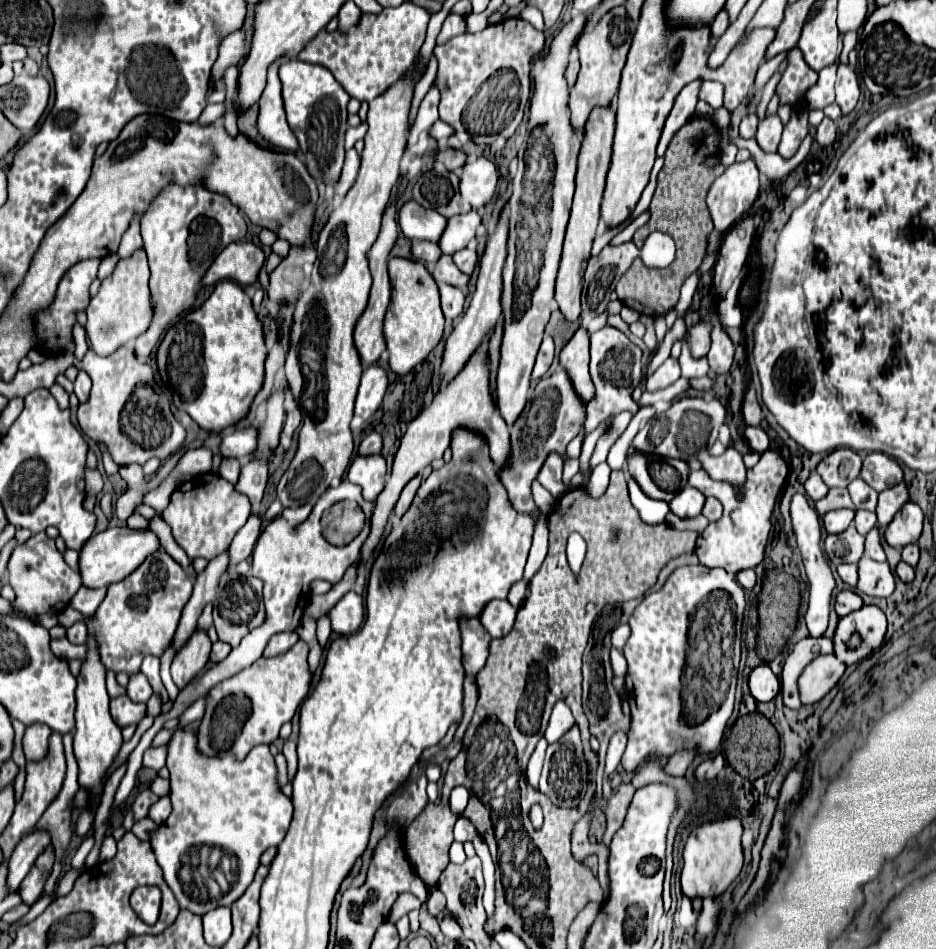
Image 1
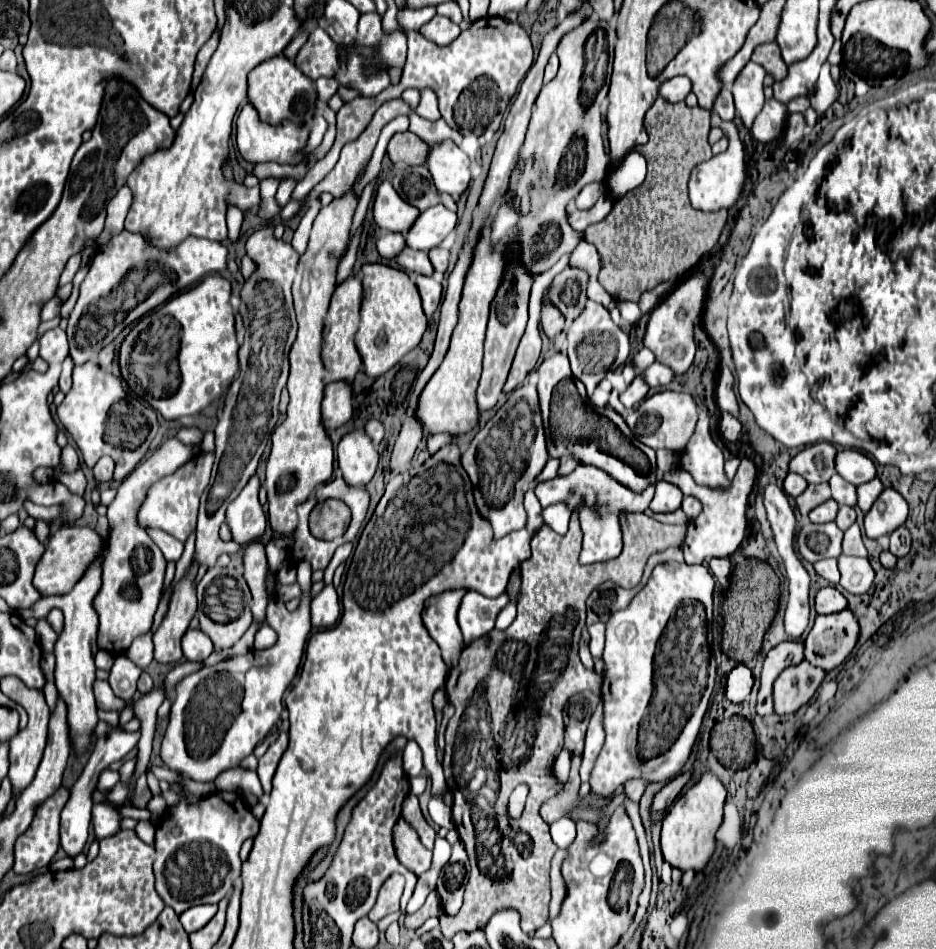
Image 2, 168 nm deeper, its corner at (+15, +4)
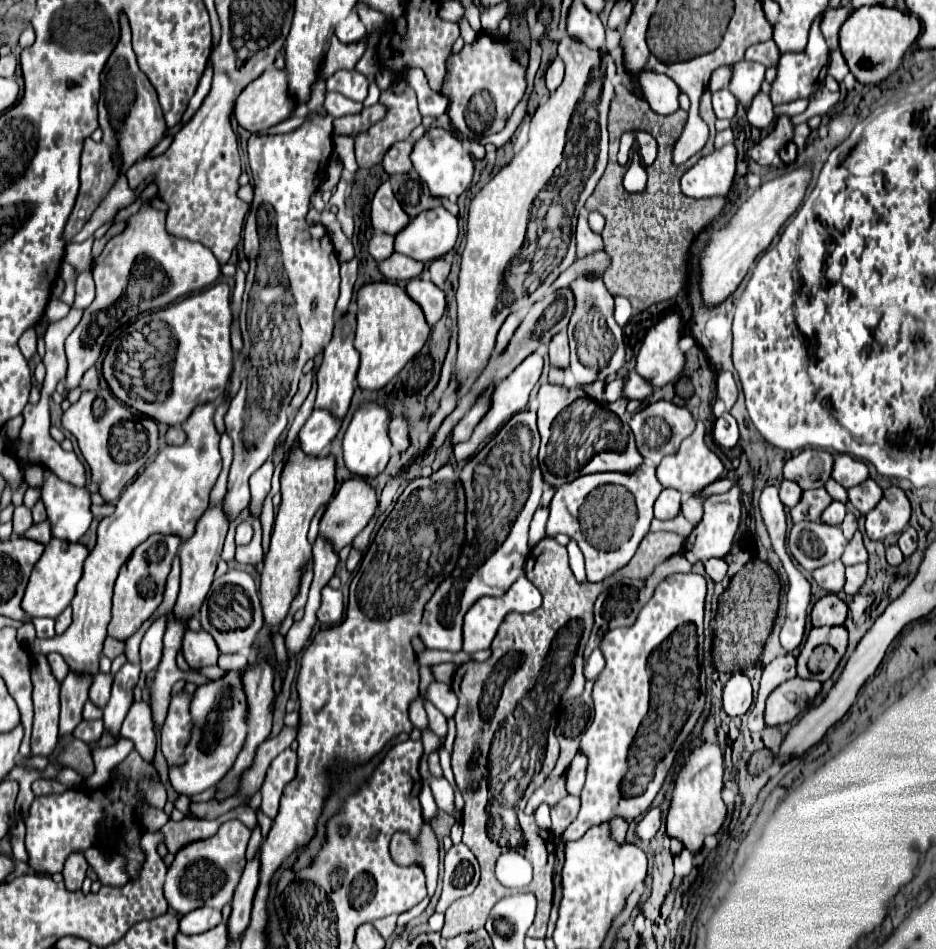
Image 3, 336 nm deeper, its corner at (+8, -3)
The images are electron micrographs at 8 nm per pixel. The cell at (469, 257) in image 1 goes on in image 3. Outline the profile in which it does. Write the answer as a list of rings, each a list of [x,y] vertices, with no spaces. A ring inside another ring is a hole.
[[[436,258],[436,260],[432,260],[428,270],[430,270],[430,280],[442,288],[442,284],[446,282],[446,278],[450,274],[450,262],[446,258]]]

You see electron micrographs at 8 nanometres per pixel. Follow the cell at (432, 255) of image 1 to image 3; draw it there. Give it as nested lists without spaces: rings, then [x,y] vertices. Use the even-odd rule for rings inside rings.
[[[378,232],[378,234],[374,234],[374,238],[370,240],[368,252],[370,252],[370,254],[374,256],[374,260],[378,260],[378,262],[380,262],[380,260],[386,260],[388,256],[394,254],[392,244],[394,244],[394,236]]]

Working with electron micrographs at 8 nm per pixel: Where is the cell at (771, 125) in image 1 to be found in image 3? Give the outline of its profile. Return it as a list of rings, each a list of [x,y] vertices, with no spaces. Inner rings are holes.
[[[740,60],[734,64],[734,74],[732,74],[728,88],[746,110],[748,110],[748,104],[752,104],[756,92],[760,92],[760,88],[762,88],[764,72],[766,72],[766,68],[758,62]]]

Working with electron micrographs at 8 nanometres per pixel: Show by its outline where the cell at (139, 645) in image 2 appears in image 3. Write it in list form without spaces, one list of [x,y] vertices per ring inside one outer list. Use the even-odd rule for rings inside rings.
[[[168,614],[158,616],[152,626],[146,630],[142,644],[140,644],[140,658],[142,658],[142,672],[150,672],[160,664],[162,656],[162,638],[164,638],[164,624],[168,624]]]

